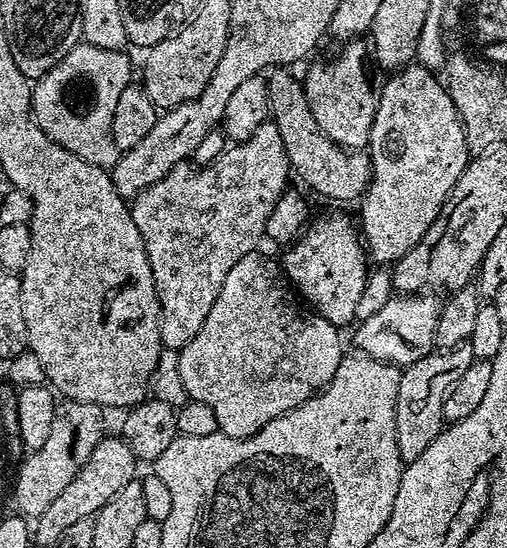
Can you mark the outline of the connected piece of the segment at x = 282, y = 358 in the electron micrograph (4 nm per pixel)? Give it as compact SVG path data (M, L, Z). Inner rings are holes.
M259 253L241 257L241 261L237 261L237 265L233 265L233 269L229 269L229 274L225 276L225 285L221 285L221 293L217 293L217 301L213 301L213 307L209 309L197 337L193 337L193 341L189 341L189 345L185 345L177 355L177 359L179 359L177 370L181 375L181 385L187 390L188 400L209 405L209 409L213 409L214 415L217 416L220 432L234 439L248 439L250 435L255 435L262 427L269 425L269 421L281 417L286 411L293 410L297 405L304 403L306 399L310 399L312 395L322 391L337 373L337 365L343 360L345 354L345 348L339 344L340 328L334 327L320 315L314 313L306 315L305 312L299 311L298 305L295 304L296 296L286 286L284 286L285 288L279 287L274 275L274 269L259 256Z

